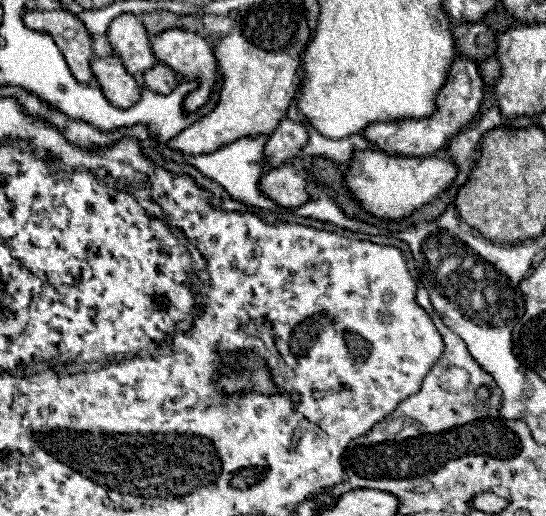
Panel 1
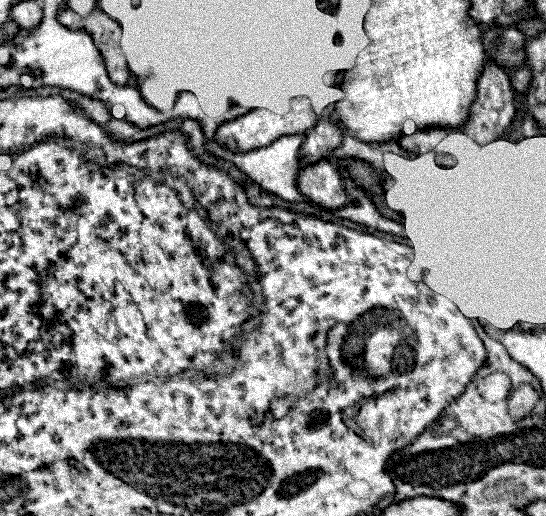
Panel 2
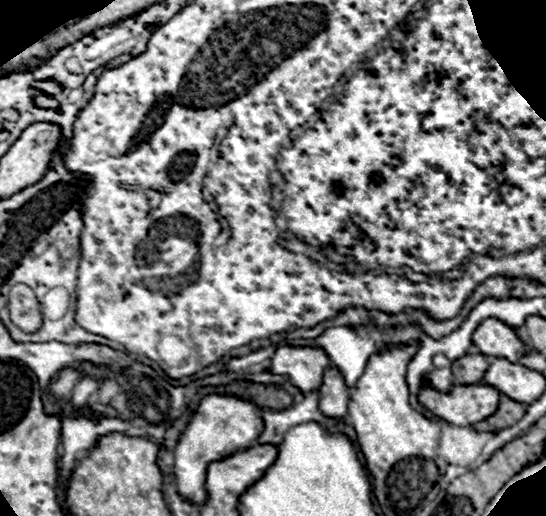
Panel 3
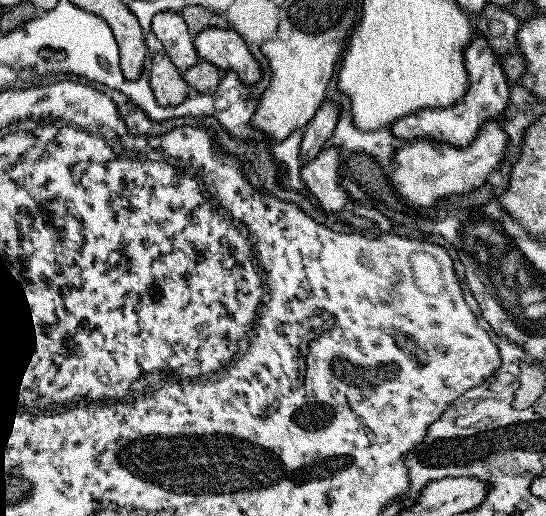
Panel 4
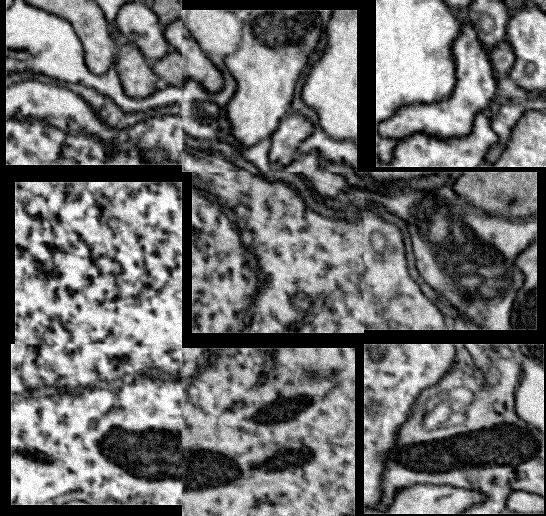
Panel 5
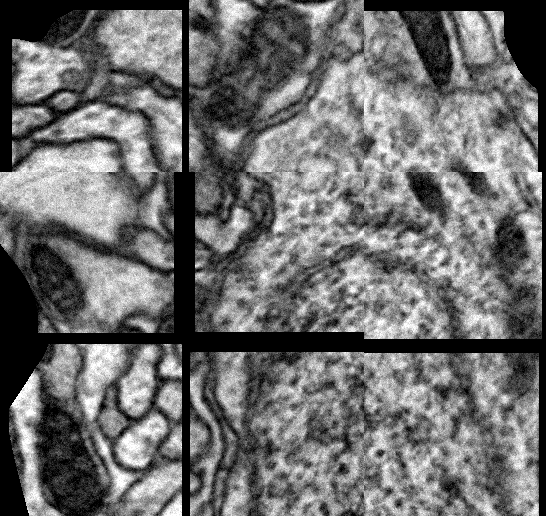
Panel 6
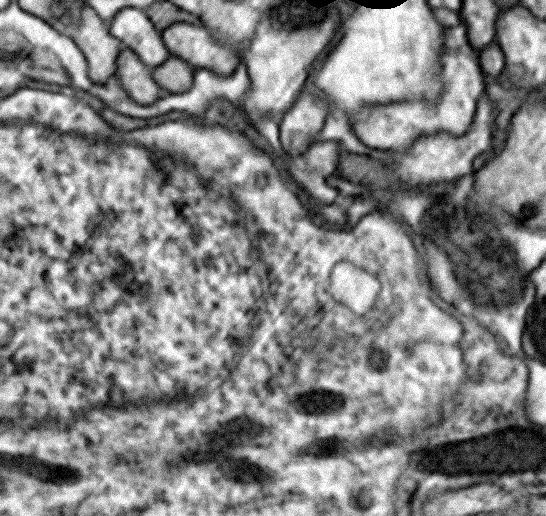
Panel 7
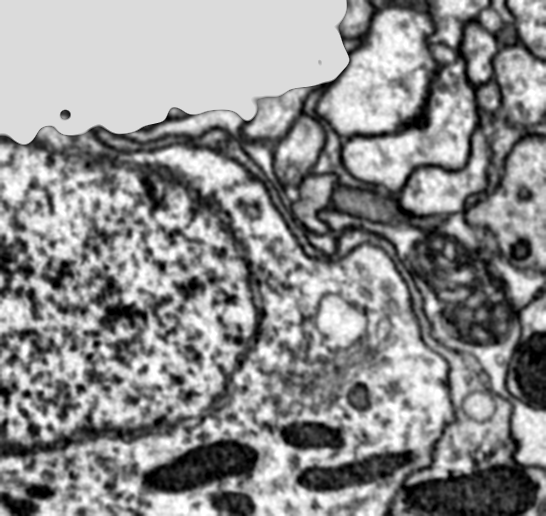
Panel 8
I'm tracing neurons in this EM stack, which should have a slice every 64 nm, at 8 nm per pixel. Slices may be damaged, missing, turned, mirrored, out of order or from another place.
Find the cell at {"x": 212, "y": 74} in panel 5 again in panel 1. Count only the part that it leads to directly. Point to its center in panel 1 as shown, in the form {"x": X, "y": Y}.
{"x": 190, "y": 56}

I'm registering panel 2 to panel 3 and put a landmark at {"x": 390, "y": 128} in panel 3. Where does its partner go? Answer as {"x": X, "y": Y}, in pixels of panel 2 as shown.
{"x": 121, "y": 325}

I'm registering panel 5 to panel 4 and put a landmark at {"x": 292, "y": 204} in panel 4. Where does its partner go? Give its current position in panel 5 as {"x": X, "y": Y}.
{"x": 278, "y": 191}

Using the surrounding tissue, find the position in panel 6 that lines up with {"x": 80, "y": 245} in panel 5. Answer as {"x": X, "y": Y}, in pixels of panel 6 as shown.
{"x": 338, "y": 461}

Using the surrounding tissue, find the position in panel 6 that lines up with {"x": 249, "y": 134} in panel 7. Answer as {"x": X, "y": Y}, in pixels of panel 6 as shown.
{"x": 204, "y": 297}

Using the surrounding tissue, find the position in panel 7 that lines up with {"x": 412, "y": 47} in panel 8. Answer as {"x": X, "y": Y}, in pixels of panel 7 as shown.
{"x": 413, "y": 11}

